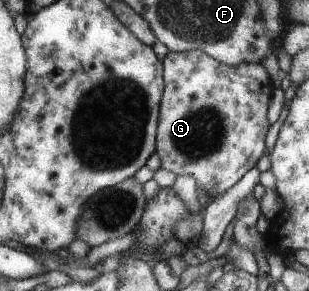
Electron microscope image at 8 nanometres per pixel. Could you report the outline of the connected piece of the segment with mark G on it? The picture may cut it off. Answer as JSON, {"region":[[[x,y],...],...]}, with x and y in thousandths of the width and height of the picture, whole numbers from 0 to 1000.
{"region":[[[647,172],[583,182],[547,175],[528,227],[531,323],[518,351],[502,522],[518,543],[524,581],[576,605],[621,605],[634,615],[638,643],[686,687],[751,646],[832,570],[851,536],[858,478],[877,433],[864,392],[887,313],[883,275],[848,220],[731,227]]]}

